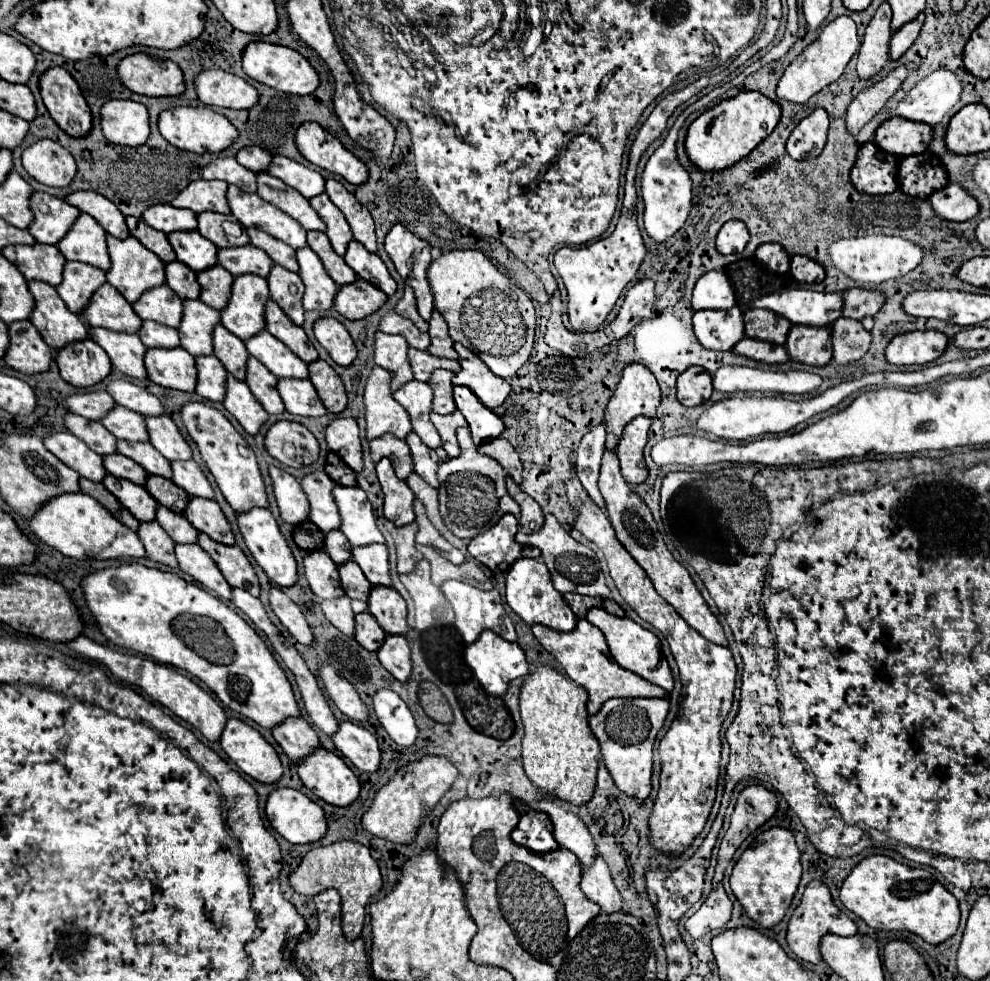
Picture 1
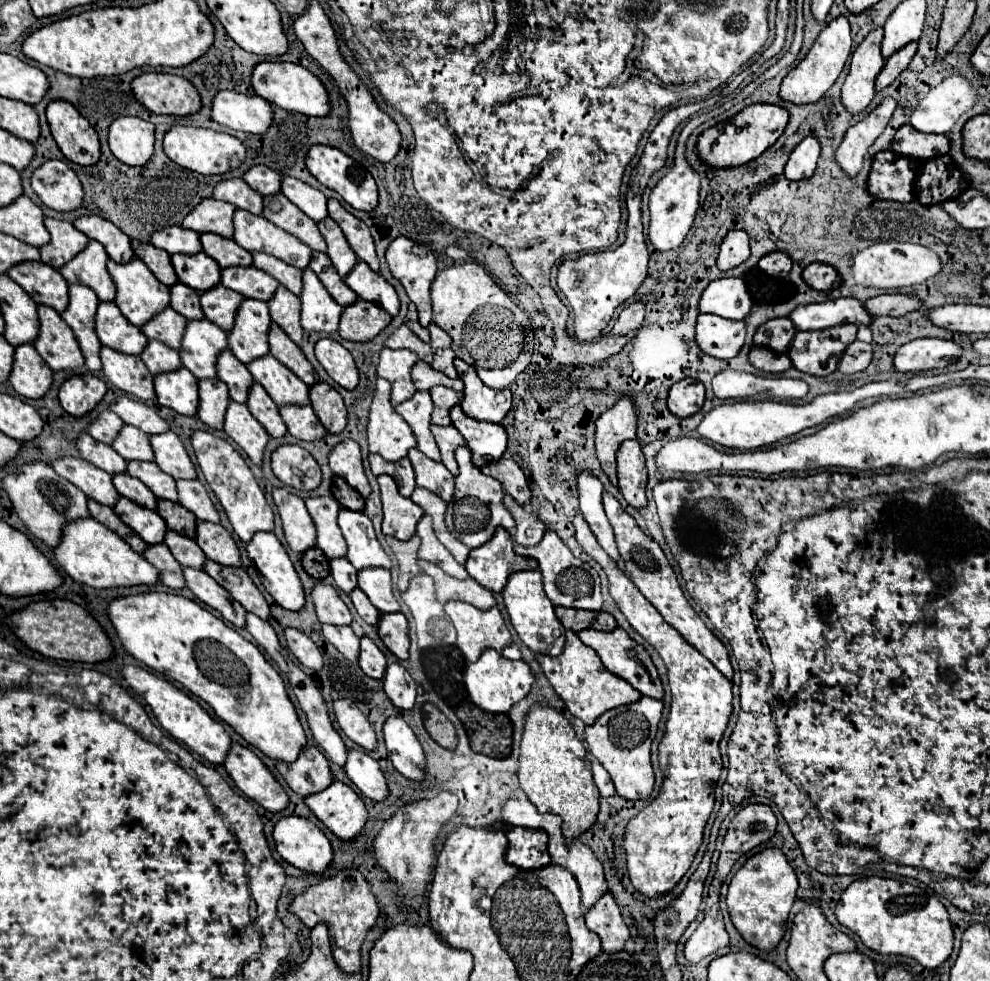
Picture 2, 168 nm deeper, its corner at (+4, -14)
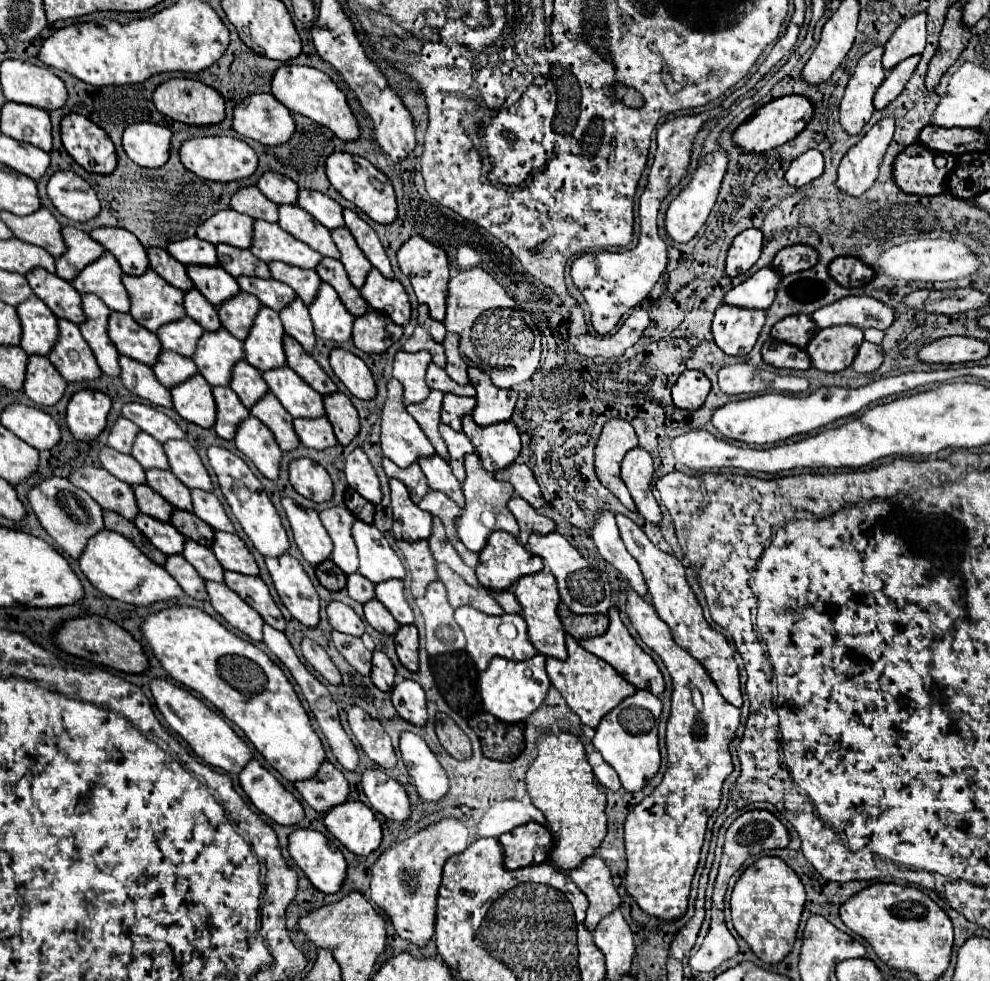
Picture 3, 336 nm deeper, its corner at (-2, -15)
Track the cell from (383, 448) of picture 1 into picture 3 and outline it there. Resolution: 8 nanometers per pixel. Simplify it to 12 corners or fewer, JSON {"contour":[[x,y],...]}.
{"contour":[[383,459],[387,477],[395,477],[409,489],[415,503],[429,491],[417,463],[401,469]]}

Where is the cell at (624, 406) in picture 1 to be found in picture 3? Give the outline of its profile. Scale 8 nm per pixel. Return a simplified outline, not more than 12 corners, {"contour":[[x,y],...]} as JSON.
{"contour":[[609,419],[595,447],[599,481],[635,511],[621,467],[637,447],[629,421]]}

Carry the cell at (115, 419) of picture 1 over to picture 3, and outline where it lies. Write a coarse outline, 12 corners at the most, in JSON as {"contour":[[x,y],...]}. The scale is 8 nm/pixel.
{"contour":[[151,435],[135,437],[131,455],[145,469],[169,469],[163,445]]}

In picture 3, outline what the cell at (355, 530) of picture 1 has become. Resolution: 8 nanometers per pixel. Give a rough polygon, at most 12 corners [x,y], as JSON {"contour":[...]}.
{"contour":[[353,523],[359,573],[369,581],[403,579],[405,569],[385,535]]}

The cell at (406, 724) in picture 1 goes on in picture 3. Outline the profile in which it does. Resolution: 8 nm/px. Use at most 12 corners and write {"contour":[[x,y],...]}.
{"contour":[[403,731],[399,751],[419,797],[439,801],[449,781],[427,743]]}

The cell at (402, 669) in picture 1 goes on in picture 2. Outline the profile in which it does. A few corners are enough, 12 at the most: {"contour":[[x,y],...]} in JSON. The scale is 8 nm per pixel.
{"contour":[[389,664],[385,694],[399,710],[413,708],[417,688],[407,670]]}

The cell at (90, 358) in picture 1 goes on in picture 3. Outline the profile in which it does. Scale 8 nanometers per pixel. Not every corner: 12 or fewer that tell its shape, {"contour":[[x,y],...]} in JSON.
{"contour":[[81,389],[67,405],[67,427],[93,441],[107,421],[109,395]]}

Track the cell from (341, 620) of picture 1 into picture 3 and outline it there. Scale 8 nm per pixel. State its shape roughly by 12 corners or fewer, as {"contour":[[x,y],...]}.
{"contour":[[333,631],[337,651],[369,675],[371,651],[359,637]]}

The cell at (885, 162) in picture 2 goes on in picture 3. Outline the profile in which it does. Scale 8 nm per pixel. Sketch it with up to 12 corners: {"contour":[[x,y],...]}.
{"contour":[[905,147],[893,179],[909,195],[939,195],[953,155]]}

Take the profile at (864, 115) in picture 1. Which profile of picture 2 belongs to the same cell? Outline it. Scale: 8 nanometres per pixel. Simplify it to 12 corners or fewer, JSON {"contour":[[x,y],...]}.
{"contour":[[887,98],[847,130],[835,160],[853,178],[889,124],[897,102]]}

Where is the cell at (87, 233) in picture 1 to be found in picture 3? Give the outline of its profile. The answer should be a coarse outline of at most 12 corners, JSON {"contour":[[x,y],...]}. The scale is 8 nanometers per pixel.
{"contour":[[109,251],[71,285],[113,311],[129,311],[121,267]]}

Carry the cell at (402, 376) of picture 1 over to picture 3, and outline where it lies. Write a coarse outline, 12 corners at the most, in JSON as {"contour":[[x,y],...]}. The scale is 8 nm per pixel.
{"contour":[[397,351],[393,377],[403,385],[403,403],[429,395],[427,351]]}

